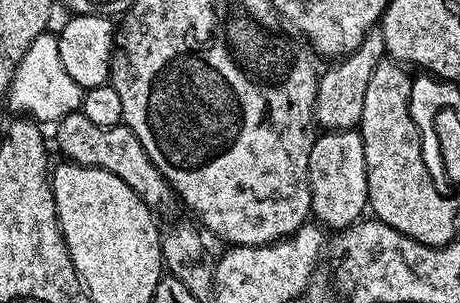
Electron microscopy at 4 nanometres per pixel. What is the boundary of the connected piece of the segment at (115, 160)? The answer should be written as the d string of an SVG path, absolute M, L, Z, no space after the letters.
M82 111L65 115L57 123L59 129L55 133L55 141L64 153L68 162L76 165L88 165L94 169L104 169L117 179L129 183L135 194L156 214L162 215L177 205L177 198L171 184L157 171L155 164L145 155L145 147L141 147L141 139L133 135L133 131L125 124L113 127L97 127L90 119L85 119Z

